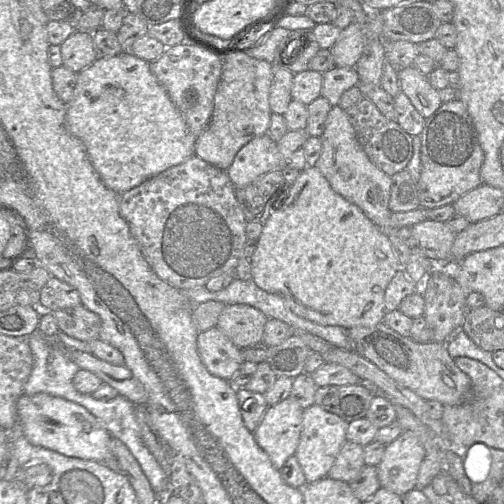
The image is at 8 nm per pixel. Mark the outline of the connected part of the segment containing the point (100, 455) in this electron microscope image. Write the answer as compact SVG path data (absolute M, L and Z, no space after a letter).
M46 393L23 394L17 401L18 427L30 443L65 456L104 462L112 453L112 435L85 407Z

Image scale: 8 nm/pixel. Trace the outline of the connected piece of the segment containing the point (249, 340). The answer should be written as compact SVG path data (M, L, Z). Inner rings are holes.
M227 305L221 312L218 327L240 349L262 342L268 317L260 310L246 305Z

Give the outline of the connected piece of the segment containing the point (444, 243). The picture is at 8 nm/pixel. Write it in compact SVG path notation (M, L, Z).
M424 220L411 226L417 247L430 260L448 260L456 234L445 222Z

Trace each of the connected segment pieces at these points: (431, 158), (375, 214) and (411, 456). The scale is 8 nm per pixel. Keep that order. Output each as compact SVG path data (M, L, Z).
M460 99L442 103L438 110L426 119L420 138L421 173L417 183L419 208L434 209L452 204L463 194L483 184L480 169L484 161L484 152L473 119Z
M332 106L325 129L320 136L322 149L315 167L323 174L331 188L343 198L359 207L363 213L389 238L400 269L407 264L410 250L397 235L399 229L391 227L388 207L392 186L391 177L380 170L362 149L347 113L339 106Z
M411 431L403 432L394 441L386 445L382 460L376 466L381 487L399 496L403 496L414 489L418 472L425 456L426 450L417 436Z

